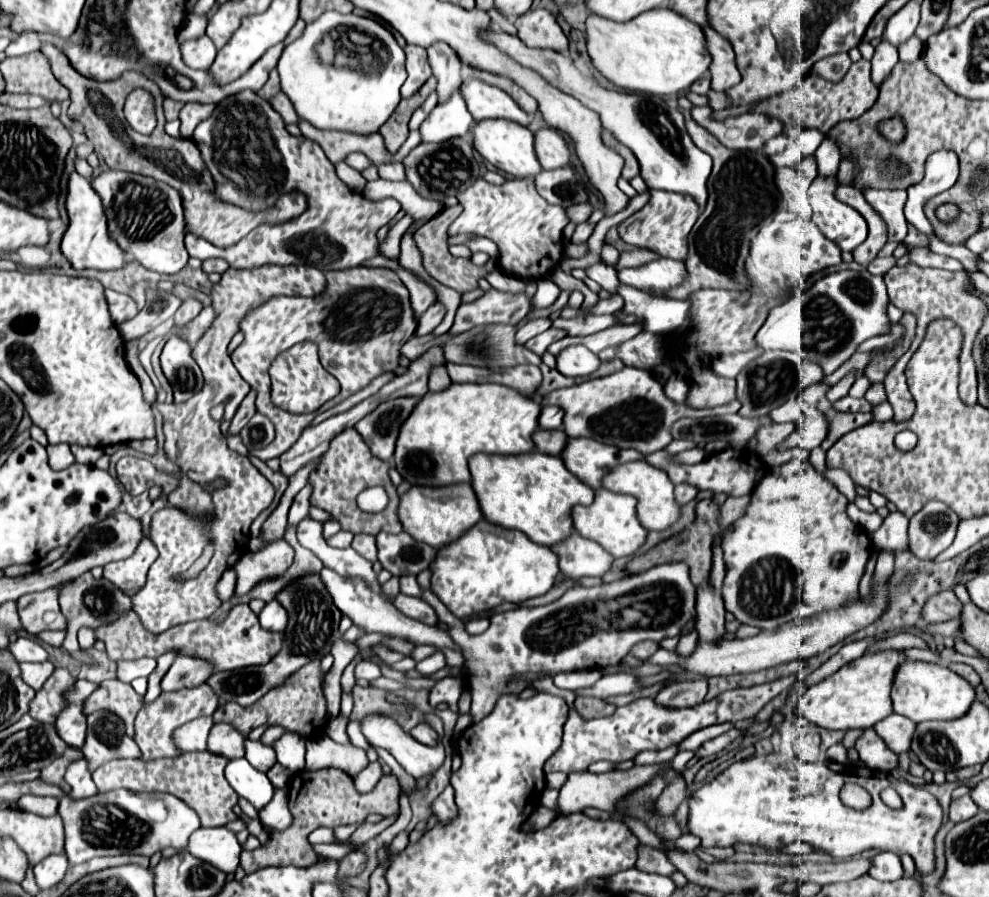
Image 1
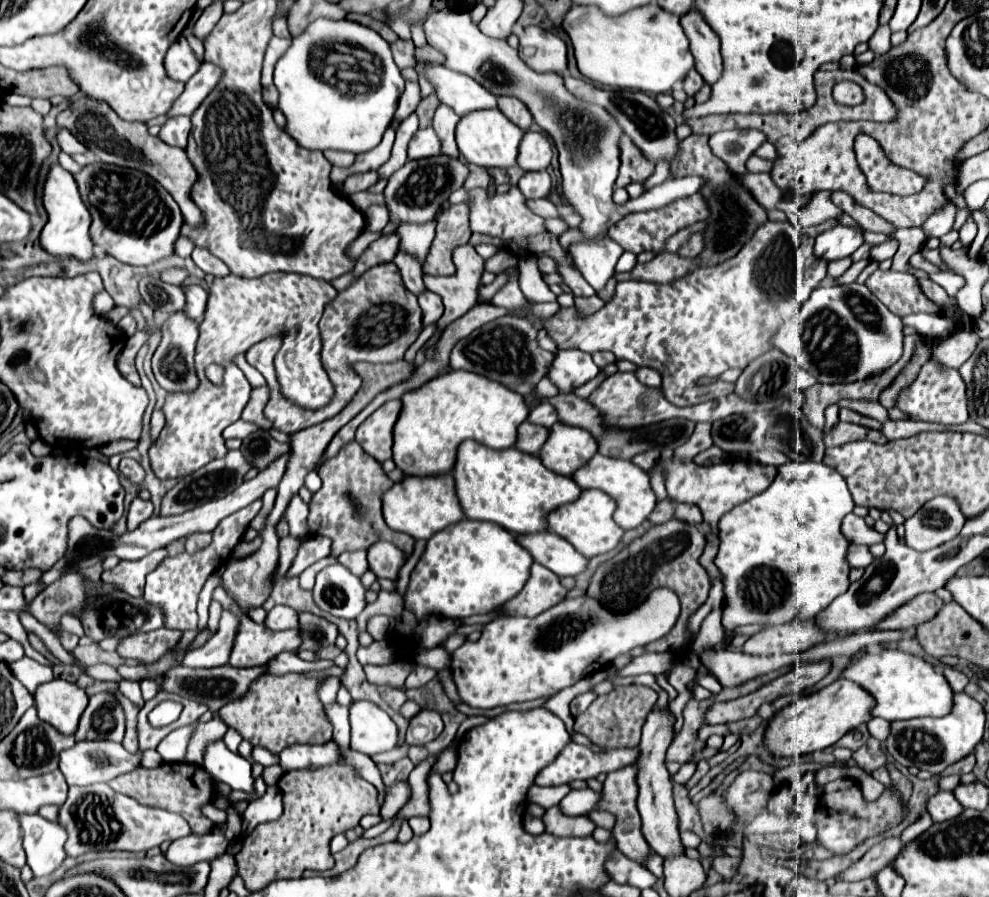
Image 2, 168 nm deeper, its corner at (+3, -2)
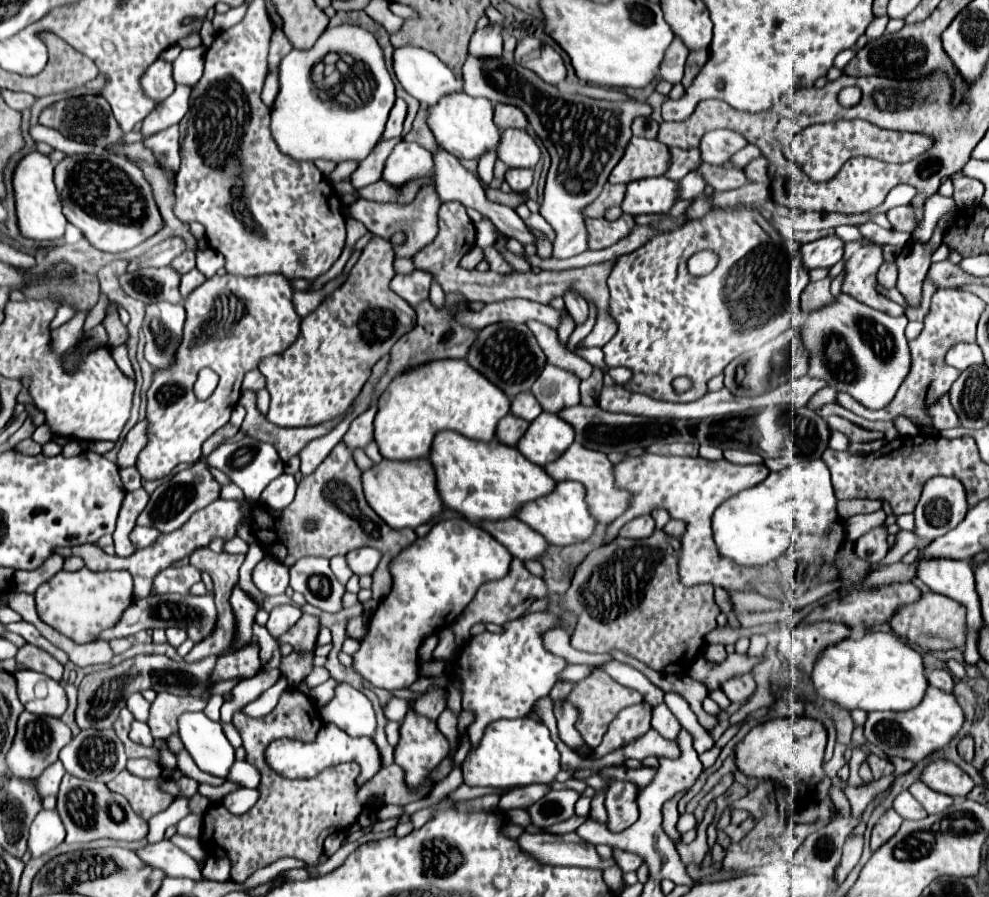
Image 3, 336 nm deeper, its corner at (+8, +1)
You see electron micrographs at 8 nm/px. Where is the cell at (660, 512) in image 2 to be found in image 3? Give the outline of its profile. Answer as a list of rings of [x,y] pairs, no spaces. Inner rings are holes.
[[[640,515],[632,521],[628,521],[620,529],[620,535],[628,537],[628,539],[644,539],[644,537],[650,537],[654,529],[656,529],[656,523],[654,523],[652,515]]]

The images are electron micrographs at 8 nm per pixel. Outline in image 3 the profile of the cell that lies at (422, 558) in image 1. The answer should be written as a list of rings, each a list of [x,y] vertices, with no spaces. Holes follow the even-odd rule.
[[[360,547],[360,549],[350,551],[346,555],[346,559],[350,563],[350,569],[356,575],[370,575],[378,567],[378,563],[382,559],[382,553],[378,549],[374,549],[374,547]]]

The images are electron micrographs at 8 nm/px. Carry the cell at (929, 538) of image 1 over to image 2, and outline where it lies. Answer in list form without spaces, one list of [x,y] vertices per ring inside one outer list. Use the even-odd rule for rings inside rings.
[[[939,494],[925,502],[923,508],[905,522],[905,544],[913,550],[931,550],[947,540],[953,540],[963,524],[965,516],[953,496]]]

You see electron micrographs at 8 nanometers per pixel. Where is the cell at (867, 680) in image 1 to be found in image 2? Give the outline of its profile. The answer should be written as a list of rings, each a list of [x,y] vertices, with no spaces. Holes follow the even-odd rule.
[[[839,678],[831,686],[819,690],[811,696],[799,698],[793,704],[789,704],[787,708],[779,710],[771,718],[771,722],[765,730],[763,746],[773,756],[793,758],[797,762],[805,754],[833,746],[843,734],[847,734],[849,730],[857,728],[863,722],[869,722],[873,704],[875,704],[875,700],[871,694],[867,694],[857,684]]]

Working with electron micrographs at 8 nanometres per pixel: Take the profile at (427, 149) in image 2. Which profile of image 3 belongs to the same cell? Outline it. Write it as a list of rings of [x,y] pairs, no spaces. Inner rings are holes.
[[[400,141],[392,155],[386,161],[382,179],[392,185],[402,185],[402,181],[410,181],[410,177],[422,177],[422,173],[432,171],[432,153],[418,143]]]

